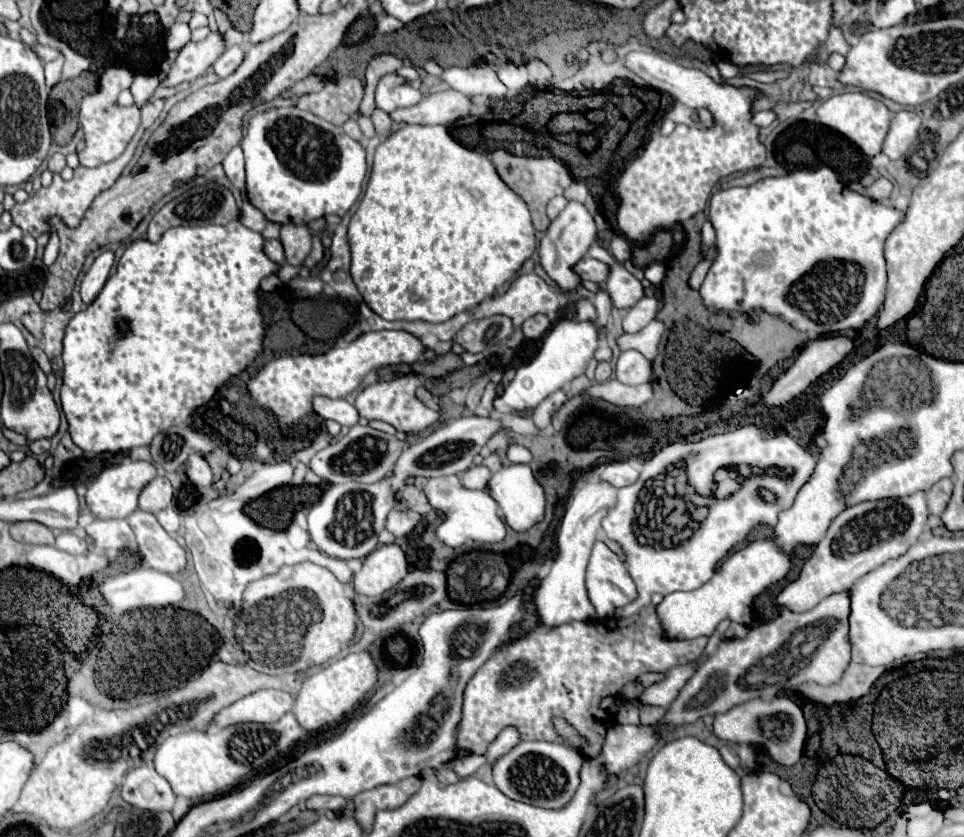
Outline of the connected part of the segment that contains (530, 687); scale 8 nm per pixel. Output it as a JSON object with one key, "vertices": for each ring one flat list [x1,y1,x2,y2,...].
{"vertices":[[654,605,644,607,638,615,626,617,626,619,608,619,608,621,572,621,572,623,564,623,560,627,538,627,534,631,530,631,526,637,508,643,504,647,500,647,496,653,492,653,492,657,474,673,474,677,468,681,466,689,464,689,464,705,462,705,462,719,460,719,460,727,456,727,456,751,464,749,468,753,476,753,476,755,484,755,488,745,492,743,492,739,496,739,496,735,504,729,504,727,516,727,520,731,522,739,538,739,538,741,550,741,550,743,564,743,564,739,560,739,560,735,554,729,552,719,560,717,564,719,568,725,572,725,576,729,576,733,584,739,586,745,582,745,582,755,586,759,594,759,596,755,600,755,600,747,604,745,604,735,608,731,608,727,614,723,614,717,606,711,600,709,600,703,606,695,618,695,618,687,624,685,626,681,636,681,638,675,646,673,646,671,668,671,672,665,684,665,684,663,696,663,702,655,702,637,698,639,664,639,664,631,660,631,660,619,656,619,656,609]]}

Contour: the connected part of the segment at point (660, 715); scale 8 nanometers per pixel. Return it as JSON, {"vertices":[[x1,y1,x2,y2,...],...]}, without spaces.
{"vertices":[[648,707,648,709,642,709,642,713,640,713,642,725,656,727,656,723,660,723,660,719,664,719,664,711,666,711,666,709,662,709,662,707]]}

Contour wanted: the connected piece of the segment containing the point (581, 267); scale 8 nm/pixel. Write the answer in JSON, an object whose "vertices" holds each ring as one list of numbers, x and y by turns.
{"vertices":[[588,255,574,269,582,279,590,279,596,283,604,283,604,279,608,279,608,265,598,259,592,259]]}

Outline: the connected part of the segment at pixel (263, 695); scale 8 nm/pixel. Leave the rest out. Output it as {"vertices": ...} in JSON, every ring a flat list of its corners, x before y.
{"vertices":[[264,689,238,699,236,703,220,709,210,725,214,727,230,727,236,723,274,723,284,713,288,713,294,705,294,697,286,691,278,689]]}

